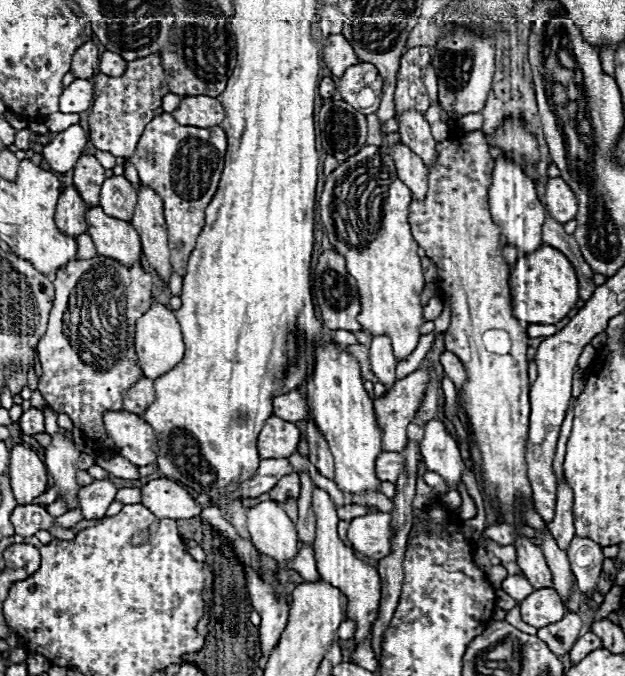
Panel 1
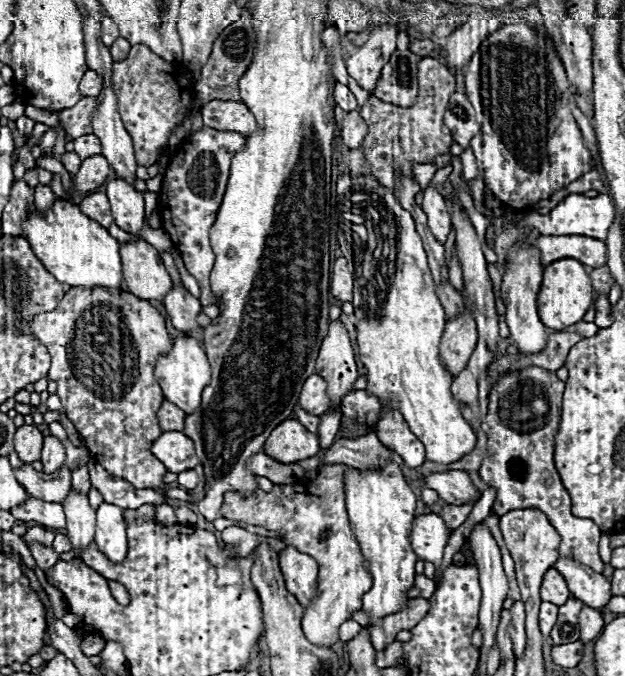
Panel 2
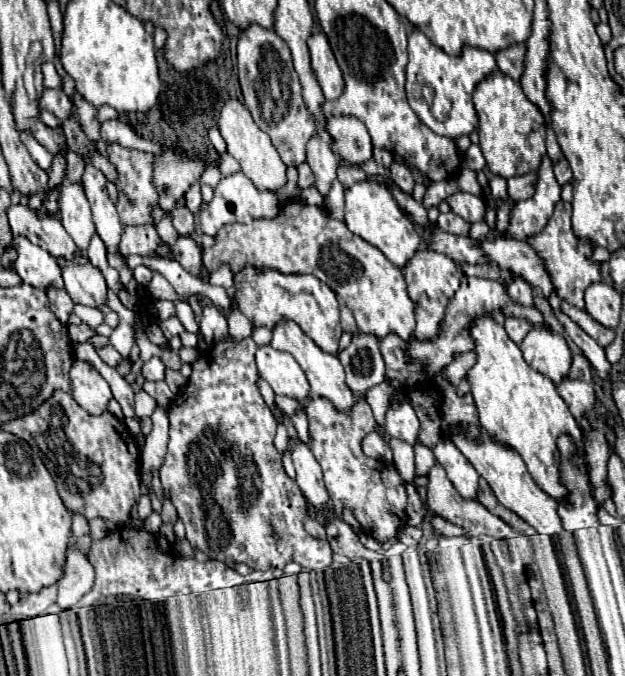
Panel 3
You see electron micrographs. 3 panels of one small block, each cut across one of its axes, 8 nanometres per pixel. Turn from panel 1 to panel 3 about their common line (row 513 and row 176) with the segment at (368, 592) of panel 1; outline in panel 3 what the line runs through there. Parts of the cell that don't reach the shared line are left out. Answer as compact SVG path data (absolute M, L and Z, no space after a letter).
M312 136L308 142L308 166L314 172L314 186L322 196L328 194L332 180L336 178L336 168L338 168L338 158L332 154L330 146L324 144L318 136Z

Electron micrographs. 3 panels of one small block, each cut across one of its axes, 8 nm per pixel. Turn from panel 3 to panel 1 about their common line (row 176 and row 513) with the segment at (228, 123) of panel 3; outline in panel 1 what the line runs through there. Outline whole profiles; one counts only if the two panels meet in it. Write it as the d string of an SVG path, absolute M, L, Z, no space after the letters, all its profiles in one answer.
M260 502L248 510L248 530L254 546L278 564L298 554L298 534L288 514L274 502Z

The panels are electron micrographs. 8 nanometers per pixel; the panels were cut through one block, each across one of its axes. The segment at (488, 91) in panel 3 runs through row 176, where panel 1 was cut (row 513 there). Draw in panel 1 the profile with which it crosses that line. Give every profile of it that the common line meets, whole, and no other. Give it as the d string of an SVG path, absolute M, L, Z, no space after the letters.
M482 130L466 132L452 136L444 142L438 142L438 164L430 168L428 180L428 194L424 202L414 200L410 204L410 226L414 240L426 250L426 256L432 258L438 266L438 286L444 300L450 302L452 308L452 322L444 334L446 350L454 352L466 372L468 382L462 388L462 396L466 400L464 412L474 428L478 448L482 452L482 470L484 470L484 494L494 498L500 506L504 522L512 526L522 526L520 520L512 514L512 504L518 498L530 498L532 490L526 478L526 440L528 440L528 416L530 416L530 402L528 402L528 362L526 362L526 340L528 334L520 328L518 320L512 314L512 296L508 286L510 268L502 260L500 248L500 226L492 222L488 210L488 188L492 184L492 170L494 158L490 156L490 146Z

